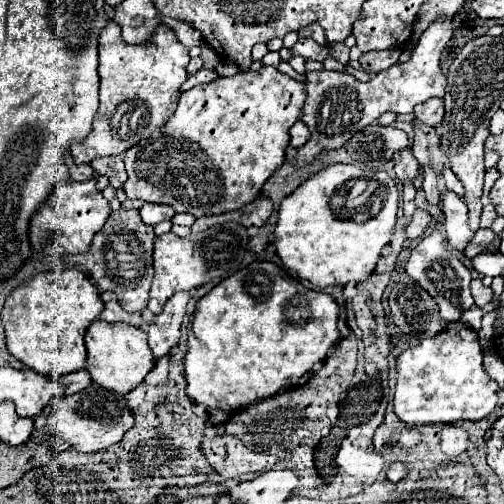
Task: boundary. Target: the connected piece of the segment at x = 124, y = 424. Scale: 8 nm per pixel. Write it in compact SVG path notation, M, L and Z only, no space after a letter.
M91 384L89 388L73 396L57 398L55 410L49 418L49 428L53 428L65 442L75 446L79 452L97 452L109 448L111 444L119 442L133 424L135 418L127 406L127 398L113 390L99 388L99 384Z

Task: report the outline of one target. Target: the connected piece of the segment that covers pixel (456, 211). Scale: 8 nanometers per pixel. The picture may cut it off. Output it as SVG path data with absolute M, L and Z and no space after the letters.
M443 192L443 212L445 212L445 232L447 232L447 240L449 244L459 250L465 252L467 244L473 238L473 230L467 224L467 206L465 202L455 196L453 192Z

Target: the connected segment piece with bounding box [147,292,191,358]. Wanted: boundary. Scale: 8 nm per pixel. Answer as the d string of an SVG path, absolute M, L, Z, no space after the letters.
M177 292L167 300L163 310L155 314L153 324L149 328L149 346L155 354L155 358L165 356L177 342L179 342L179 330L181 322L185 318L185 306L189 300L189 292Z

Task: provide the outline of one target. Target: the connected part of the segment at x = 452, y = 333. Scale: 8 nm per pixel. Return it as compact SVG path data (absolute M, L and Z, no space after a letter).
M455 322L445 332L421 340L397 358L395 414L401 422L413 424L449 424L457 420L483 420L497 406L497 382L483 368L483 352L477 332L463 322Z

